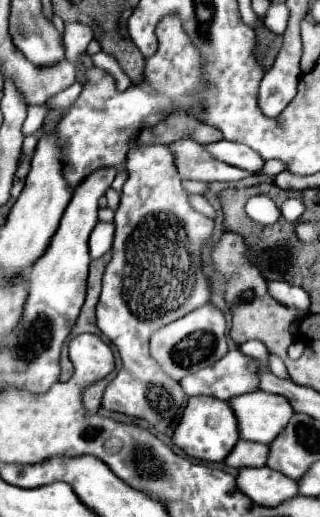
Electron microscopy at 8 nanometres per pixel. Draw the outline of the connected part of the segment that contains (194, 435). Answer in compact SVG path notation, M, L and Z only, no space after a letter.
M209 396L189 398L189 404L183 410L181 422L175 428L173 444L177 444L191 458L199 458L207 462L223 462L237 442L239 442L237 418L229 402L219 398L209 398Z

